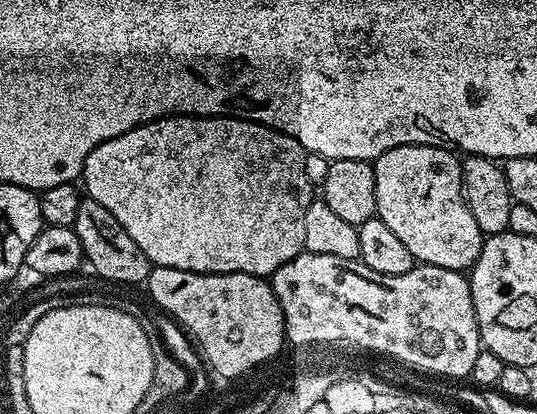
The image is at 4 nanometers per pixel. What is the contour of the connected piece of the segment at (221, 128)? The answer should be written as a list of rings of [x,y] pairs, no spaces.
[[[165,116],[162,120],[139,124],[109,142],[101,142],[85,158],[81,184],[85,192],[87,187],[86,195],[90,199],[101,202],[101,206],[105,206],[105,210],[109,210],[109,214],[113,214],[113,218],[125,226],[125,234],[129,234],[129,238],[141,246],[152,265],[208,274],[244,272],[250,276],[267,278],[282,264],[304,251],[305,210],[313,199],[313,186],[309,178],[305,178],[304,155],[302,146],[293,137],[286,136],[276,128],[256,124],[253,120],[241,120],[238,116]]]

